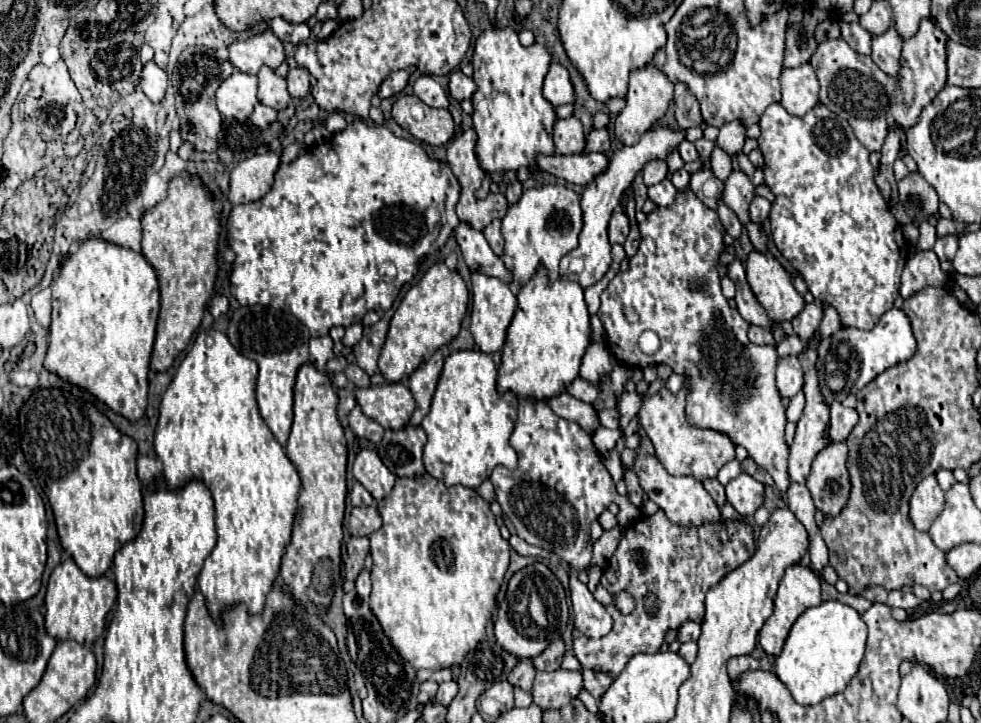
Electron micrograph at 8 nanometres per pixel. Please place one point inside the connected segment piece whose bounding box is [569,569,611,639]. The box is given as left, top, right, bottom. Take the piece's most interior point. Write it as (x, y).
(591, 619)

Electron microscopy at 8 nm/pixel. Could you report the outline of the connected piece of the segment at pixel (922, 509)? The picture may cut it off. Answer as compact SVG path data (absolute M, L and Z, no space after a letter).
M935 475L925 477L917 489L913 491L913 497L909 501L909 519L917 531L929 531L931 523L937 519L937 515L943 511L943 489L939 487Z

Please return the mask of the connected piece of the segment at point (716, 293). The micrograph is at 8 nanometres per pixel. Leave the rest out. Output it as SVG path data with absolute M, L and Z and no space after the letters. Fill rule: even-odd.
M691 189L679 191L677 199L669 207L657 207L639 223L641 243L637 253L629 261L625 273L617 273L607 289L601 293L599 319L605 325L607 345L617 361L629 367L647 367L667 363L675 373L685 373L691 381L691 391L687 399L687 421L695 427L715 429L729 435L737 445L743 445L749 457L763 467L773 477L773 491L777 499L783 499L791 481L787 473L789 447L785 443L785 409L781 405L781 395L775 387L775 365L777 349L775 345L753 345L747 339L749 323L739 315L737 309L721 293L719 273L715 269L719 255L723 251L725 227L717 213L705 207ZM643 331L655 331L661 339L661 349L655 355L645 355L639 349L639 337Z

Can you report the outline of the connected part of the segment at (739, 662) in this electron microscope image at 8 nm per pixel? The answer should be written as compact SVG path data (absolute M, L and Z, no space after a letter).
M745 655L745 657L733 657L729 659L727 663L727 671L729 671L729 677L731 681L739 681L739 677L745 673L745 671L753 671L762 669L774 673L772 661L768 658L758 660L753 659L751 655Z

